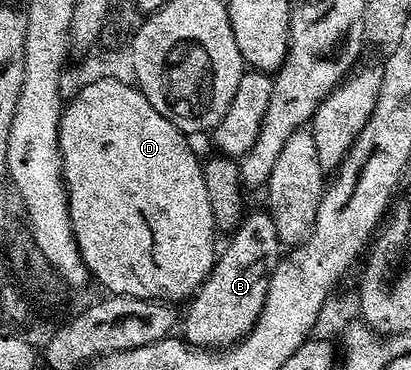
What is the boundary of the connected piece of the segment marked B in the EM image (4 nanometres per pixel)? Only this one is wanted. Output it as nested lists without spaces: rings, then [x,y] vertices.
[[[264,209],[246,213],[230,238],[233,239],[226,244],[225,255],[214,261],[213,271],[188,303],[189,311],[186,314],[184,311],[183,338],[191,346],[228,348],[249,334],[259,320],[259,312],[263,312],[269,278],[283,257],[283,245],[273,217]]]

